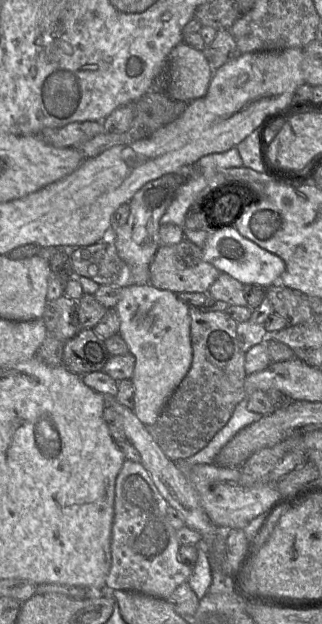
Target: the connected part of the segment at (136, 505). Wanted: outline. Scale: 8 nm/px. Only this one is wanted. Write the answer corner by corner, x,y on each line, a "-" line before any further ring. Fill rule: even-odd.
125,460
115,481
114,518
111,529
111,566
106,578
109,591
124,590
138,592
167,600
182,583
188,582
192,567
179,559
180,544
176,530
167,519
169,504
159,493
149,473
139,462

